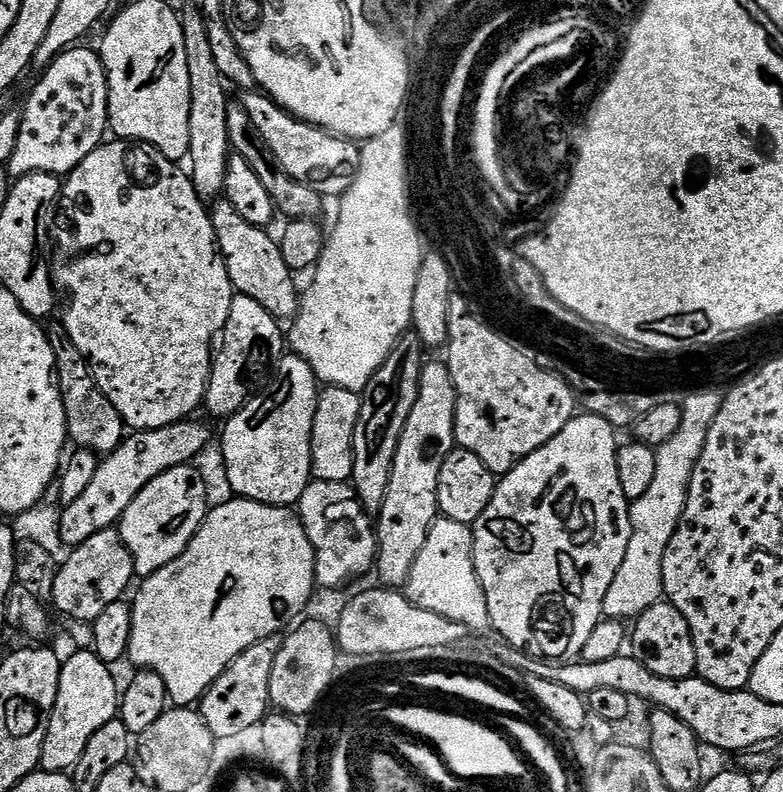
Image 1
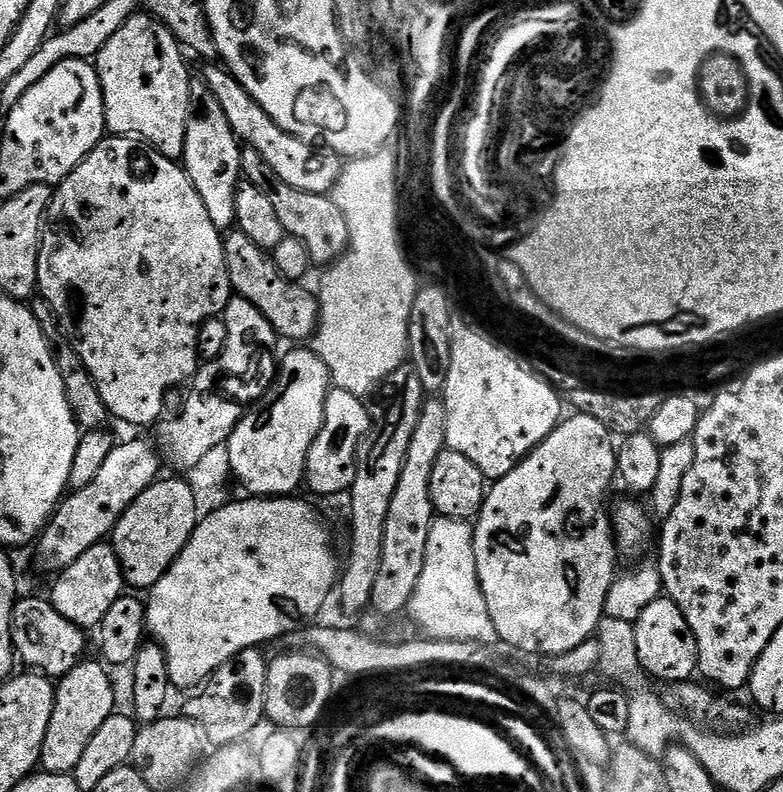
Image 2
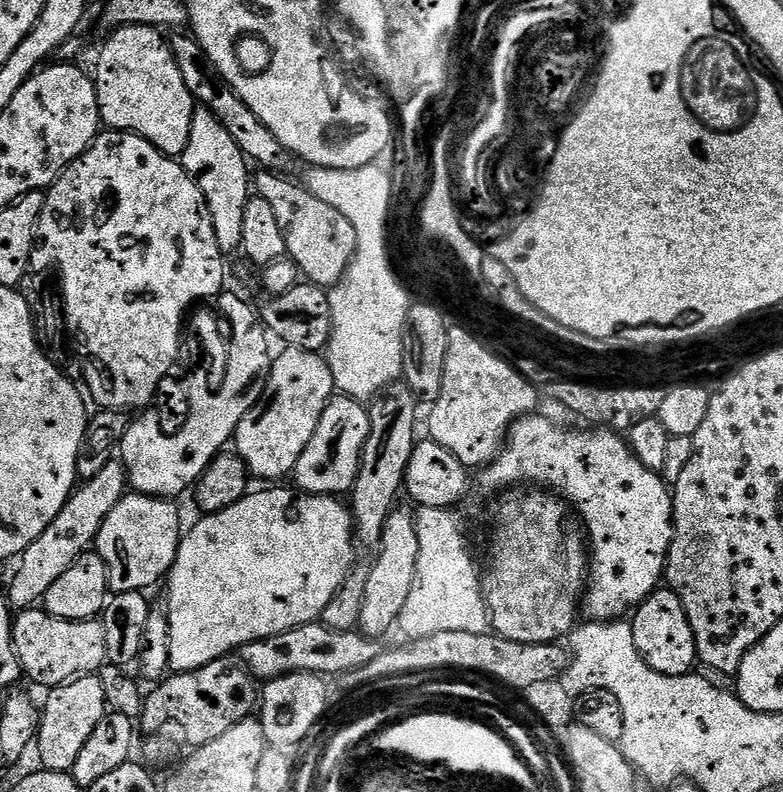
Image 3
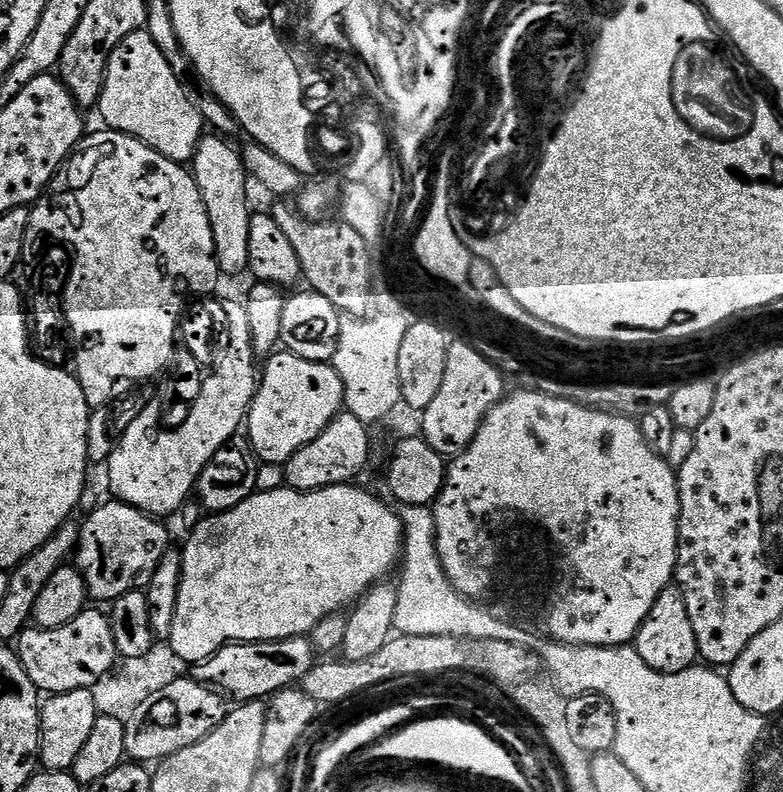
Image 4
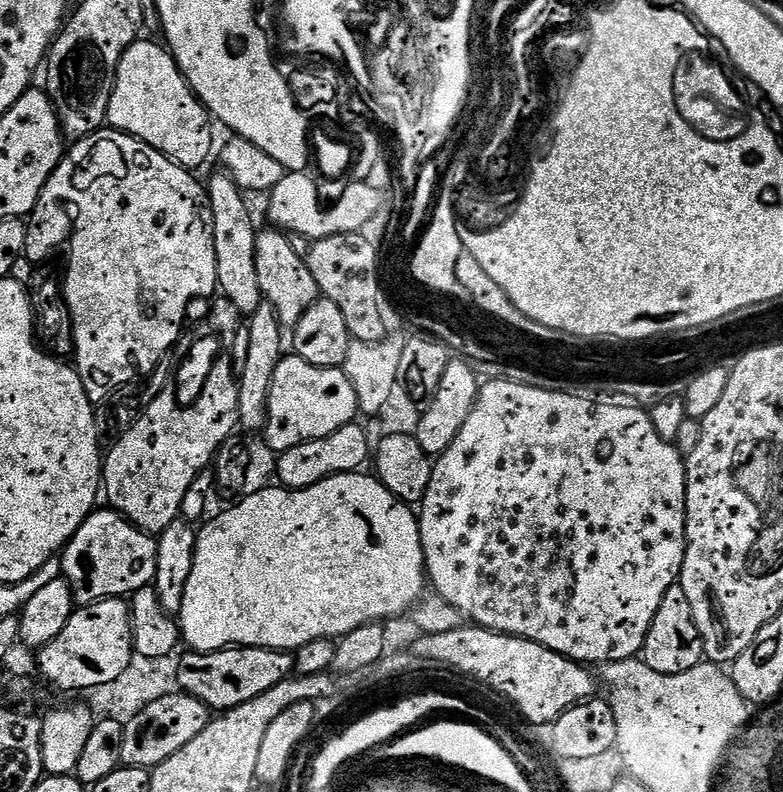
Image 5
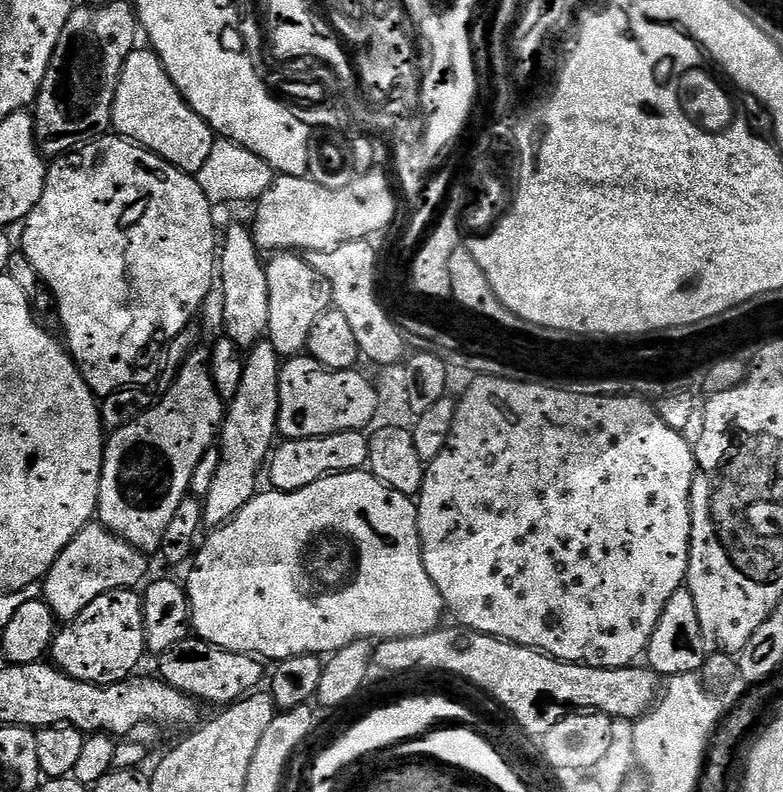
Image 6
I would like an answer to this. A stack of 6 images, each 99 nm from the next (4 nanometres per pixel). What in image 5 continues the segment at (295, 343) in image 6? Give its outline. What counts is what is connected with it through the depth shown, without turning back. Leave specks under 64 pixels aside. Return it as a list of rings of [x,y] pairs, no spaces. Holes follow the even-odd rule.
[[[261,231],[256,238],[256,253],[254,254],[254,270],[258,270],[258,286],[260,295],[278,314],[278,322],[285,329],[291,330],[297,322],[321,299],[318,282],[314,282],[314,274],[306,266],[304,259],[290,246],[288,236],[283,231]]]

